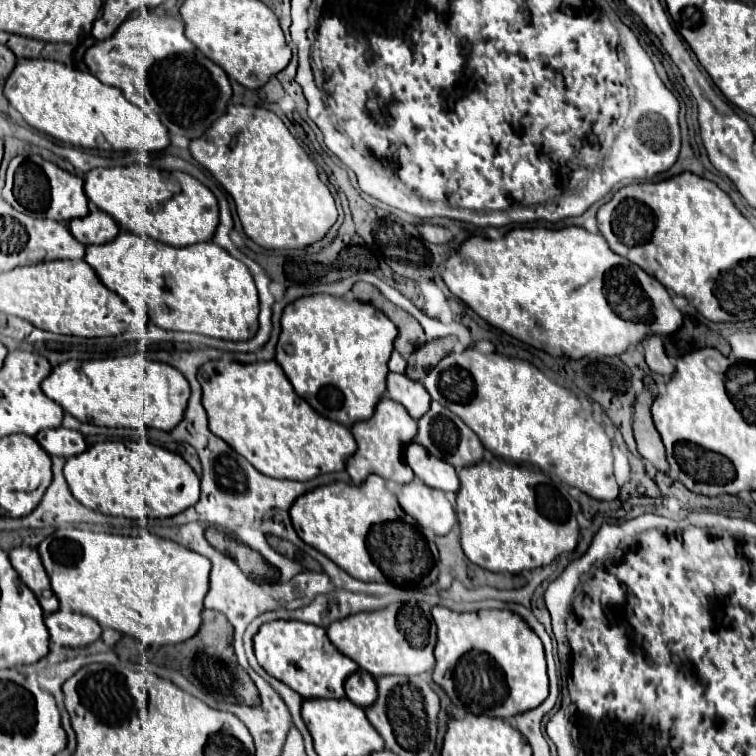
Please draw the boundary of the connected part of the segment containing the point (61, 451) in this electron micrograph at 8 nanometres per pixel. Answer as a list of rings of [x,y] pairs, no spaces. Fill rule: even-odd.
[[[66,427],[44,429],[36,435],[36,441],[44,447],[48,455],[58,455],[58,457],[72,457],[86,449],[86,441],[82,433]]]

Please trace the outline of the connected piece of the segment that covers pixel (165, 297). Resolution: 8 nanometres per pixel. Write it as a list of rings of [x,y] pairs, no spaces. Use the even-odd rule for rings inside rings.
[[[122,231],[106,245],[86,247],[84,259],[100,281],[130,307],[136,307],[136,297],[144,299],[152,323],[160,329],[200,333],[224,341],[246,341],[258,331],[258,293],[250,271],[212,241],[172,247],[146,235]]]

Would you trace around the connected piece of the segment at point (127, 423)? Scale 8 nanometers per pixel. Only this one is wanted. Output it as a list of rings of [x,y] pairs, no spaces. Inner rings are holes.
[[[144,355],[66,361],[42,381],[42,391],[82,423],[102,427],[154,427],[172,431],[184,417],[190,385],[186,377],[166,363],[148,361]]]

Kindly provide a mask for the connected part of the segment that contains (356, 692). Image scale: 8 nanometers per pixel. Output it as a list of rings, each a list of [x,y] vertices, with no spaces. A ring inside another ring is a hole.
[[[358,671],[350,679],[346,679],[344,689],[346,689],[346,697],[364,709],[368,705],[374,705],[374,701],[378,699],[376,679],[366,671]]]

